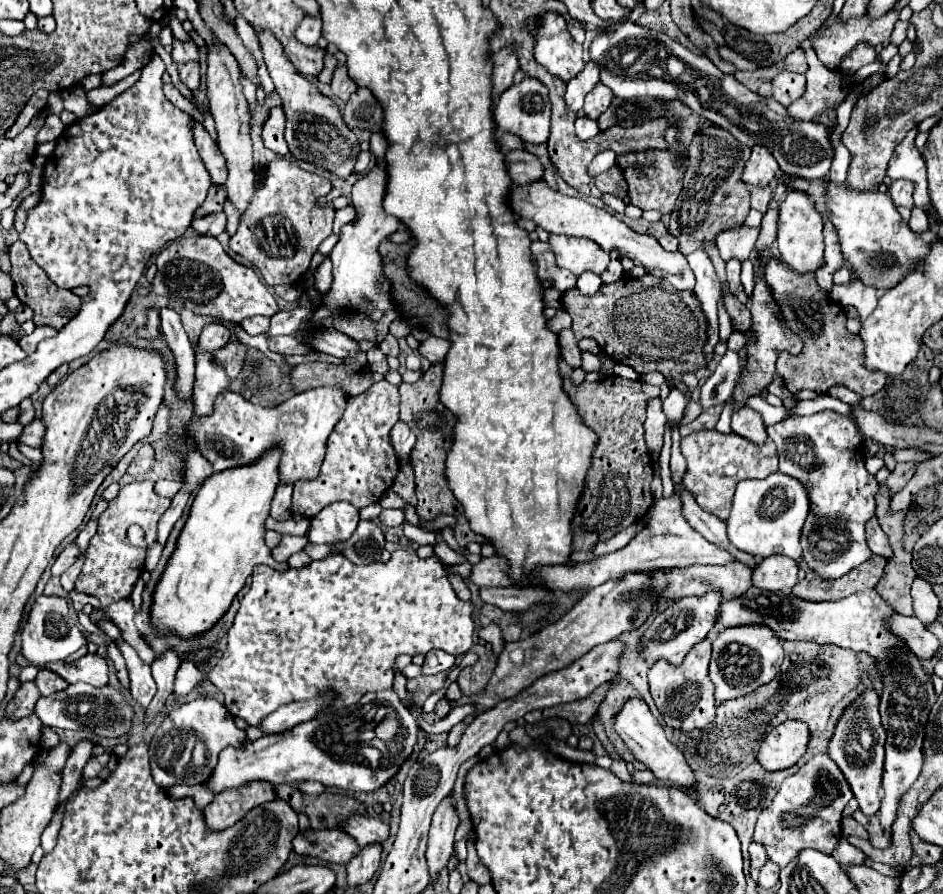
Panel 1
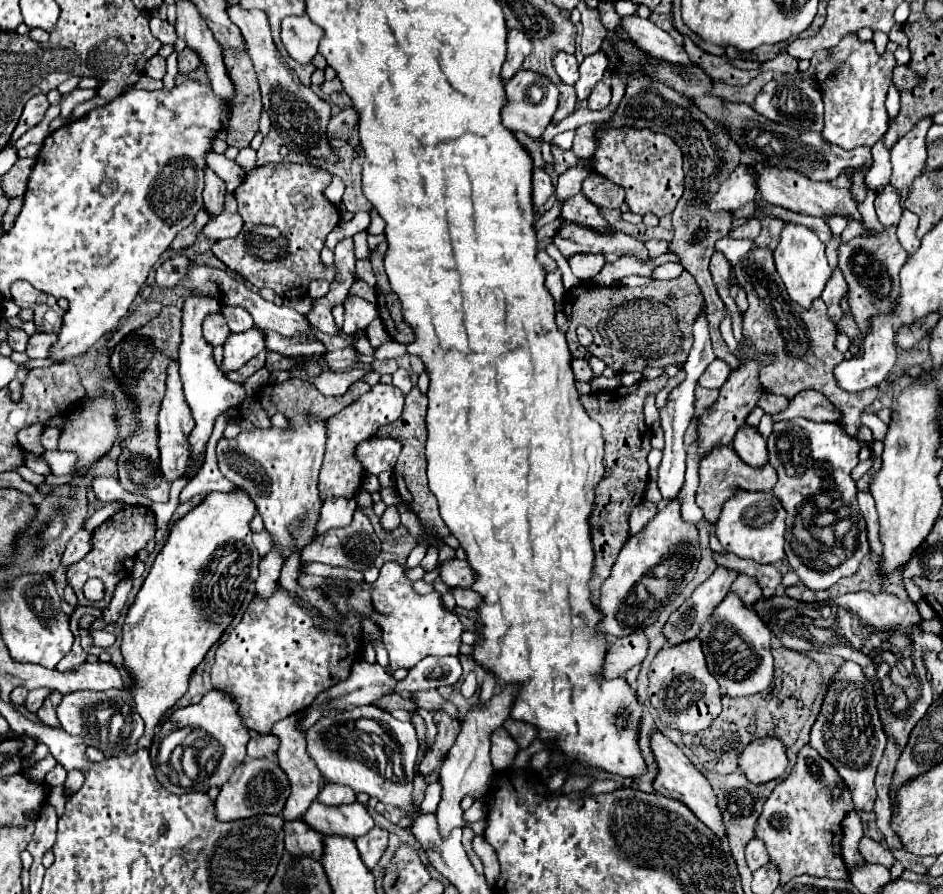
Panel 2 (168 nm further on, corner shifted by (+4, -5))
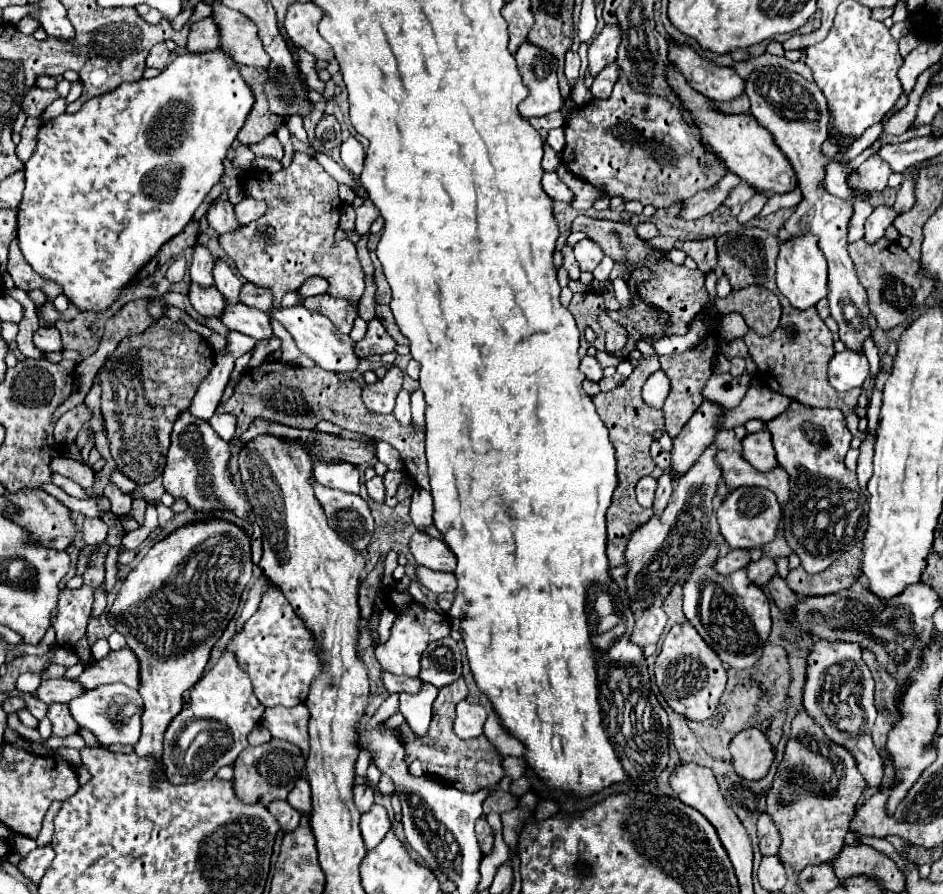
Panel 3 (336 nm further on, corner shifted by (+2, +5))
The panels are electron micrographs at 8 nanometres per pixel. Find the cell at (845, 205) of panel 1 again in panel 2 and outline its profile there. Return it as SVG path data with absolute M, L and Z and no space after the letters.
M750 162L760 178L758 190L760 196L772 204L772 206L780 206L798 214L808 214L808 216L818 216L818 218L832 218L832 216L842 216L846 218L846 222L862 222L862 214L858 210L860 202L854 198L854 194L846 188L838 188L830 182L812 182L810 178L798 174L798 172L790 172L788 168L778 170L778 168L758 168L754 162Z

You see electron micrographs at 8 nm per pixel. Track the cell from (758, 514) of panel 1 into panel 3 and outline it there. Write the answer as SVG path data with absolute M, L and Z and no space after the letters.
M746 486L732 490L716 510L720 534L730 544L730 548L746 548L746 550L760 548L772 542L776 536L780 516L782 514L780 504L776 502L776 494L764 488L746 488Z

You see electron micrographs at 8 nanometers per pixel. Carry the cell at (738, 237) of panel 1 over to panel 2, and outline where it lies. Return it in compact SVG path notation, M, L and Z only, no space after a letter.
M750 218L750 220L746 220L742 226L734 228L734 230L728 234L728 238L738 238L738 240L748 238L748 240L754 240L758 234L760 234L760 222L758 222L756 218Z

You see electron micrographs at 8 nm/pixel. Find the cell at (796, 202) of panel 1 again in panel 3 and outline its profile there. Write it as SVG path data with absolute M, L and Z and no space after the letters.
M806 234L804 238L796 238L794 242L780 244L776 284L778 284L778 290L788 298L788 302L798 310L812 308L822 298L828 296L826 258L824 254L820 254L820 248L816 246L816 238L812 238L812 234Z

